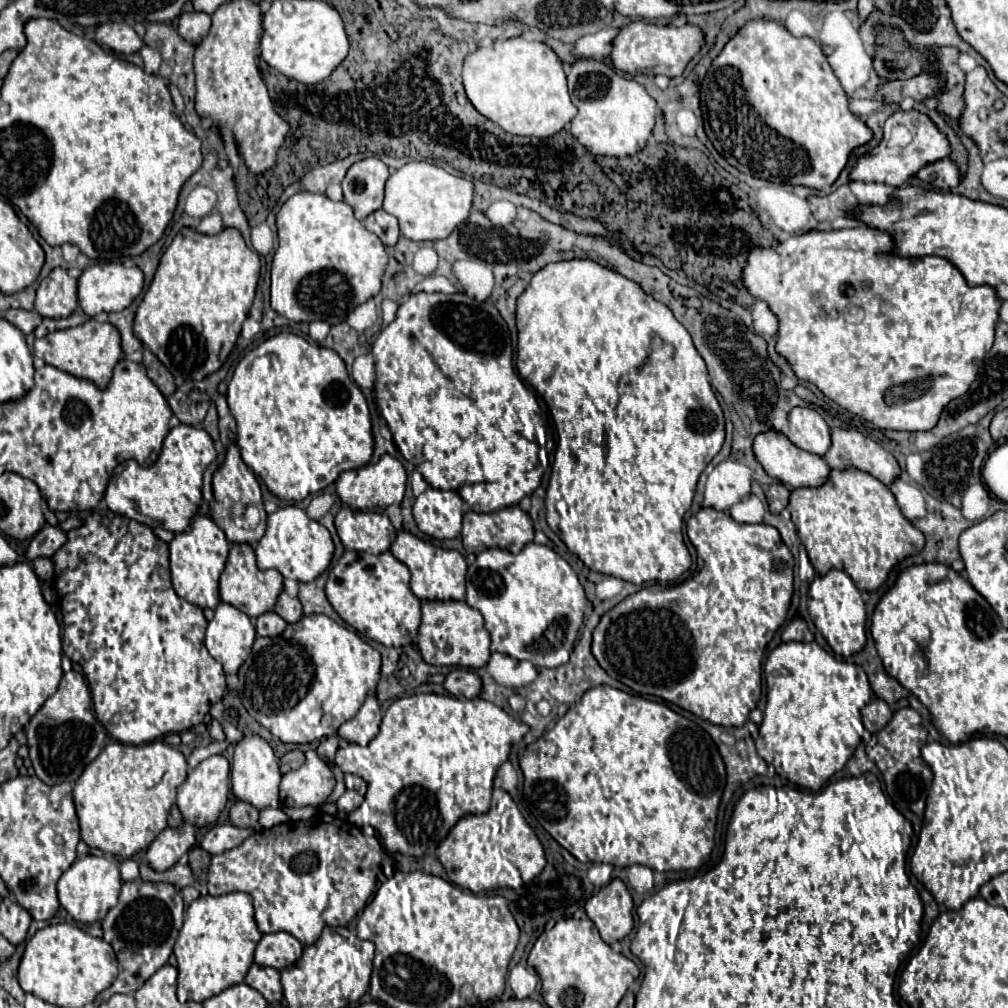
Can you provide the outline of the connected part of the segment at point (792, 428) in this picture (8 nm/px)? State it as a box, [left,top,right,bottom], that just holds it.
[789,407,831,457]

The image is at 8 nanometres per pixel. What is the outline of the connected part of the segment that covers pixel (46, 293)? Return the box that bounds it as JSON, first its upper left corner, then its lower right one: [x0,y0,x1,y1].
[35,267,77,317]

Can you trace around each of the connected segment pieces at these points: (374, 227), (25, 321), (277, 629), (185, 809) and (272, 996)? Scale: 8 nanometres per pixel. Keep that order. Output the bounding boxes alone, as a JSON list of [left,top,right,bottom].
[[363,209,401,247],[5,309,43,335],[255,611,287,637],[177,755,229,825],[245,965,283,1003]]

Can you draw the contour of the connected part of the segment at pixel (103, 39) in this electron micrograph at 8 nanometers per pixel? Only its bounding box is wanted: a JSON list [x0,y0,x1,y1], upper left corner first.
[95,23,145,53]

